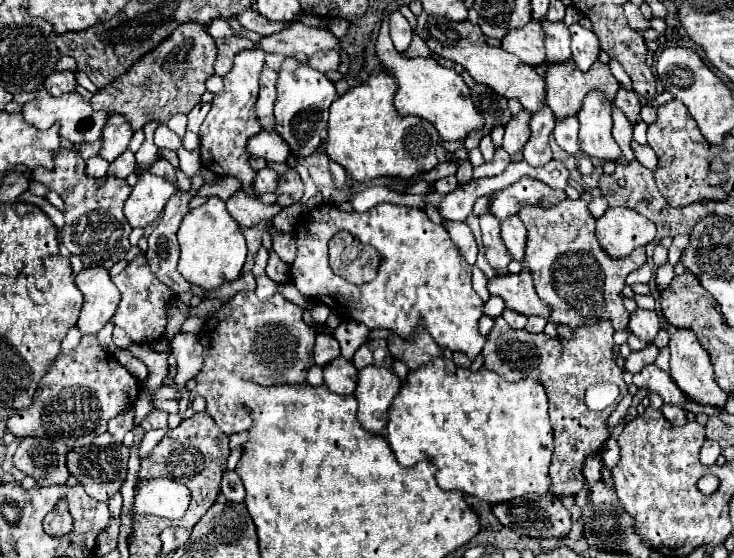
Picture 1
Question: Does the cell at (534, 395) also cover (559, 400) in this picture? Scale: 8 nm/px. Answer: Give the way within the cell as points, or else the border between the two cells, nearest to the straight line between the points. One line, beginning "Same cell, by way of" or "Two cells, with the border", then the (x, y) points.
Two cells, with the border (487, 369), (496, 372), (507, 382), (518, 382), (532, 378), (544, 386), (549, 403), (549, 422), (553, 429), (555, 447), (553, 455)

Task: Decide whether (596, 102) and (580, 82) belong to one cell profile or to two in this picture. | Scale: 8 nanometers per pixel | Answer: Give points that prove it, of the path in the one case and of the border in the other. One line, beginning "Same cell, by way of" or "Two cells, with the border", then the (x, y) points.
Two cells, with the border (577, 116), (586, 95), (594, 89), (604, 92), (605, 96), (613, 102)

